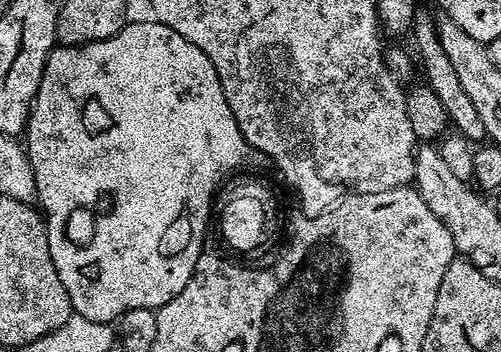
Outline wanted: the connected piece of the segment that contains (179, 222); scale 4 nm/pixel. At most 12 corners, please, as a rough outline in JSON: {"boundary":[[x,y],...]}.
{"boundary":[[155,18],[53,48],[50,258],[103,324],[178,294],[258,160]]}

